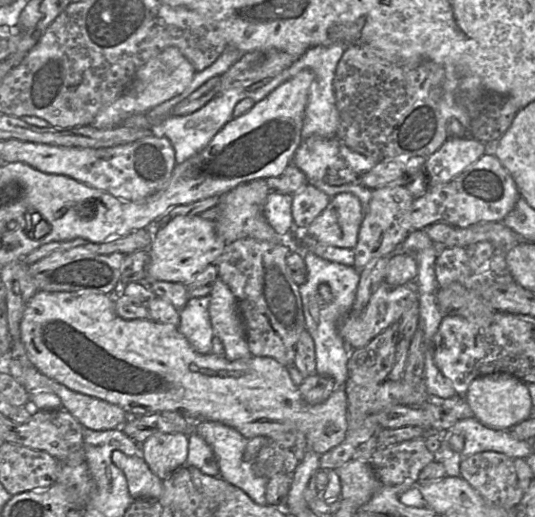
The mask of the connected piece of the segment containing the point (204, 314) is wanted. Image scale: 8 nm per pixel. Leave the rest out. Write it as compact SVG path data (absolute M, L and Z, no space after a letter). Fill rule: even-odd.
M210 295L202 298L189 298L179 311L178 331L199 354L211 353L213 334L209 316Z

